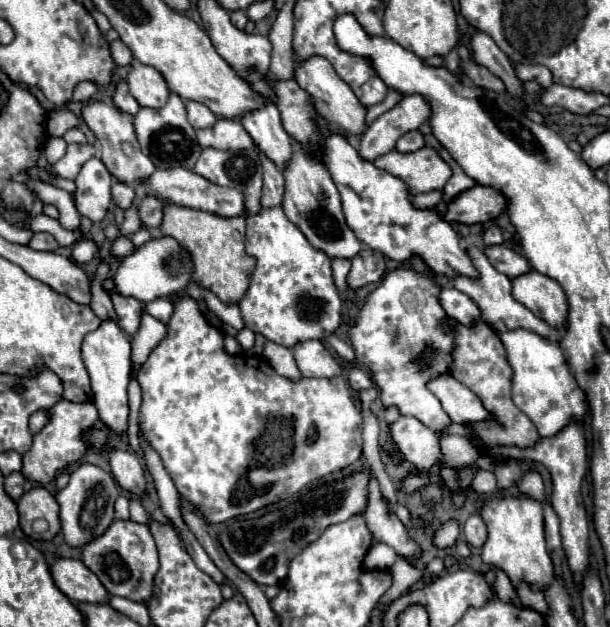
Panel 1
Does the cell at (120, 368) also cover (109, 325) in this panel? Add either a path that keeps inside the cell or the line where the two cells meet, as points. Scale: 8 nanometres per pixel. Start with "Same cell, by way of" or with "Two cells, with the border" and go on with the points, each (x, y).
Same cell, by way of (117, 349)

